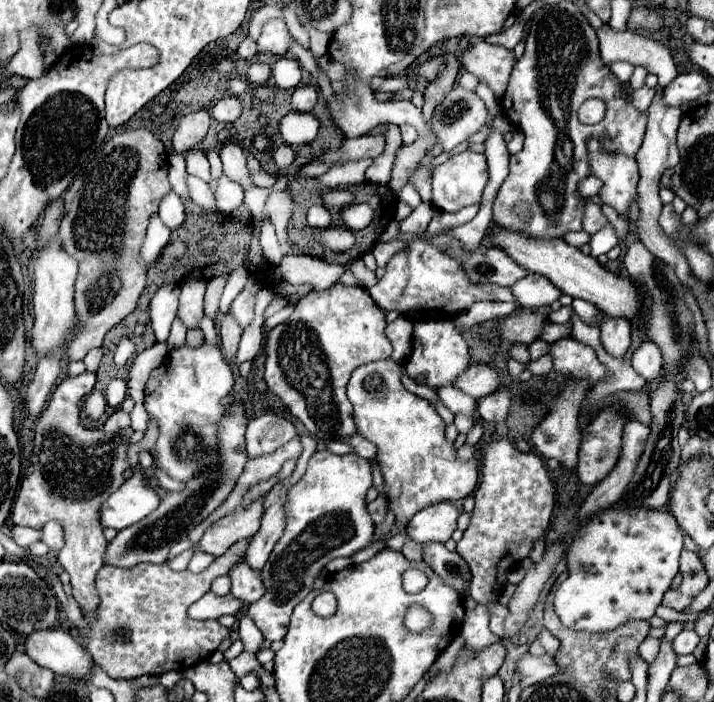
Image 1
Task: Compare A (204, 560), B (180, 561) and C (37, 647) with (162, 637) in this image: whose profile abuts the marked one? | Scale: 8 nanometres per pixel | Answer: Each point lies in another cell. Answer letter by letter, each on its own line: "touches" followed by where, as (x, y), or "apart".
A: touches (201, 571)
B: touches (174, 569)
C: touches (90, 656)

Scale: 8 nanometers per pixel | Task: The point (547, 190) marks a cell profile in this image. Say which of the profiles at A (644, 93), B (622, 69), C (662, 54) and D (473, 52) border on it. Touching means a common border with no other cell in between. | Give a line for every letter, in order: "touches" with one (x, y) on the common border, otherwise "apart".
A: touches (636, 107)
B: touches (614, 76)
C: touches (599, 51)
D: touches (508, 80)

